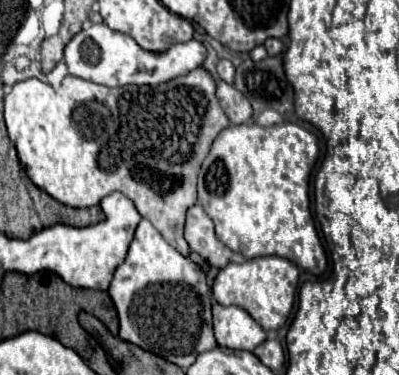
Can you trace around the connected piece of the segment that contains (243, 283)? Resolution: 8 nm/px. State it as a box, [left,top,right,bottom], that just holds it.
[213,257,299,331]

